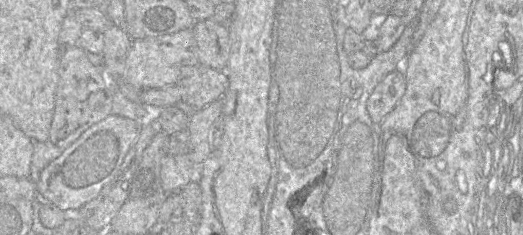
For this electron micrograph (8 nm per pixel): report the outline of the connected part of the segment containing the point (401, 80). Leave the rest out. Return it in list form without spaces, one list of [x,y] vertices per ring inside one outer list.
[[[402,70],[389,73],[374,89],[367,101],[368,113],[376,124],[381,124],[396,107],[406,91],[406,78]]]

